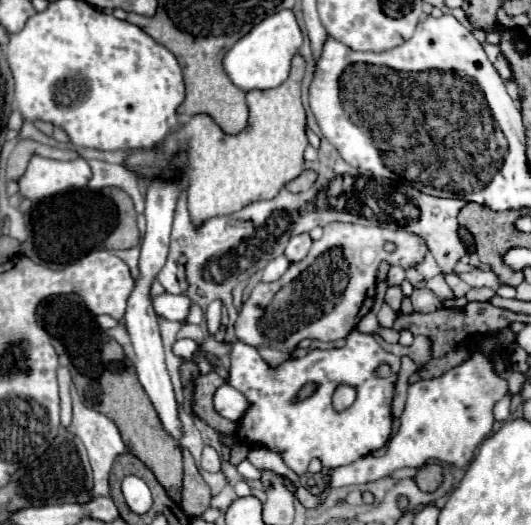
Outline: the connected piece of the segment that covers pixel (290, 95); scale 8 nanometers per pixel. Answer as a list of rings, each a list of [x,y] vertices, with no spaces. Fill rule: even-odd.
[[[303,56],[293,58],[289,78],[271,90],[247,92],[249,126],[237,134],[225,134],[209,114],[197,114],[173,130],[159,150],[135,150],[127,156],[127,166],[147,180],[161,176],[173,178],[169,154],[183,146],[187,150],[189,176],[189,212],[193,222],[201,224],[211,216],[225,216],[241,210],[249,202],[275,198],[277,192],[297,178],[303,168],[303,150],[307,148],[307,114],[301,104],[301,80],[305,74]],[[167,152],[167,154],[163,154]]]

